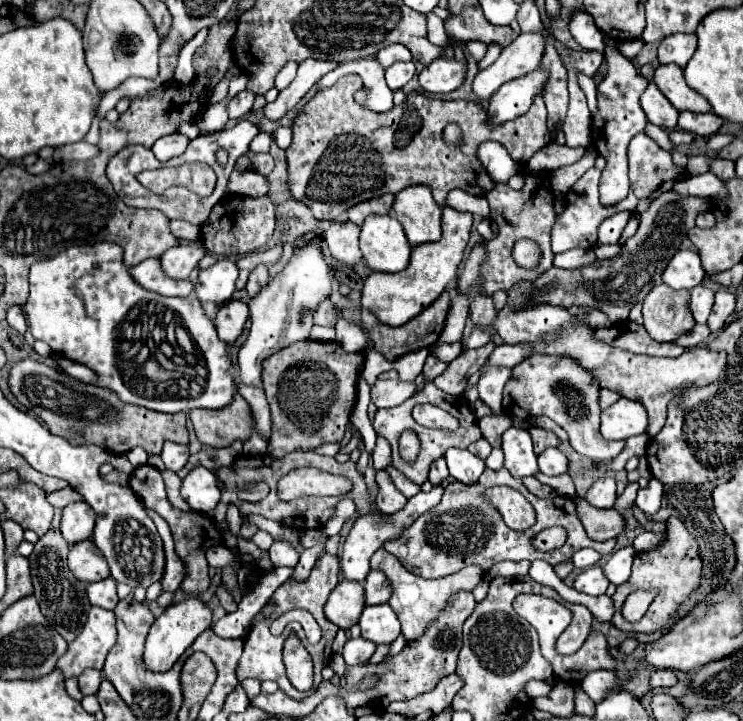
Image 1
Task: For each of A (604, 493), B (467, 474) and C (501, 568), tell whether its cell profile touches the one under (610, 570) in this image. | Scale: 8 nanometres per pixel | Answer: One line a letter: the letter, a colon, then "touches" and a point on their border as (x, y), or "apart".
A: apart
B: apart
C: apart

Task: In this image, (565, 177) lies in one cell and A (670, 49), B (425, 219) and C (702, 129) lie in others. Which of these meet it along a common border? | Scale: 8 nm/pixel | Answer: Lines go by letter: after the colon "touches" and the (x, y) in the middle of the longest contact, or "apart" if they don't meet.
A: apart
B: apart
C: apart

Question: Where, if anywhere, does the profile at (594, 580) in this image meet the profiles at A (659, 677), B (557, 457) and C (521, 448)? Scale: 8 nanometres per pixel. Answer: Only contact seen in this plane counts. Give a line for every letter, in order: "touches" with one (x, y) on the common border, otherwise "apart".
A: apart
B: apart
C: apart

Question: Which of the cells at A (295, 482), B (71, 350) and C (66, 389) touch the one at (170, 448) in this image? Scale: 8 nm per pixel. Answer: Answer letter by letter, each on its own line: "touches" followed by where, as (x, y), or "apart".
A: apart
B: apart
C: touches (172, 441)

